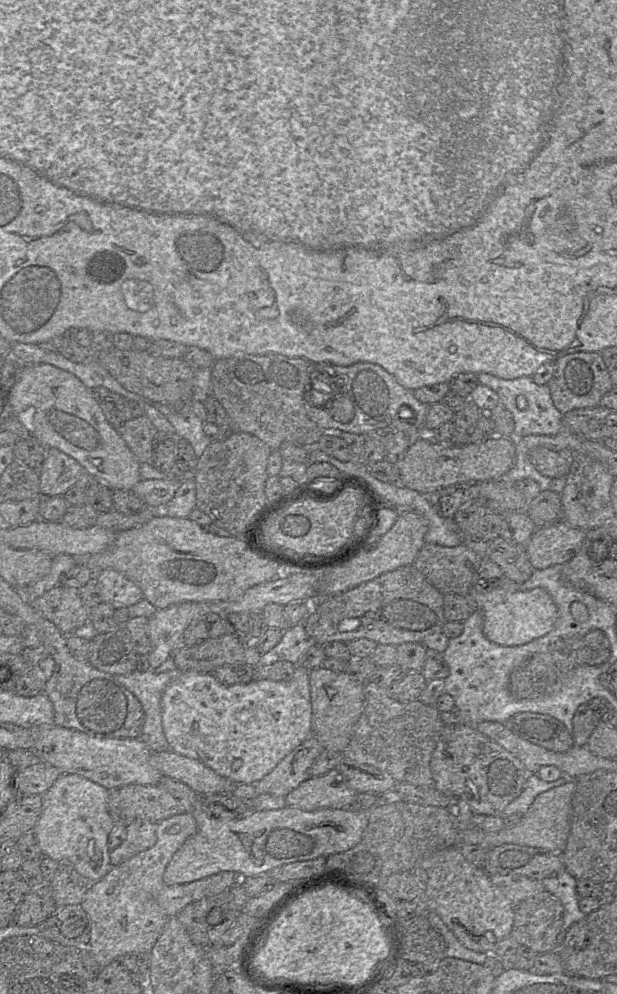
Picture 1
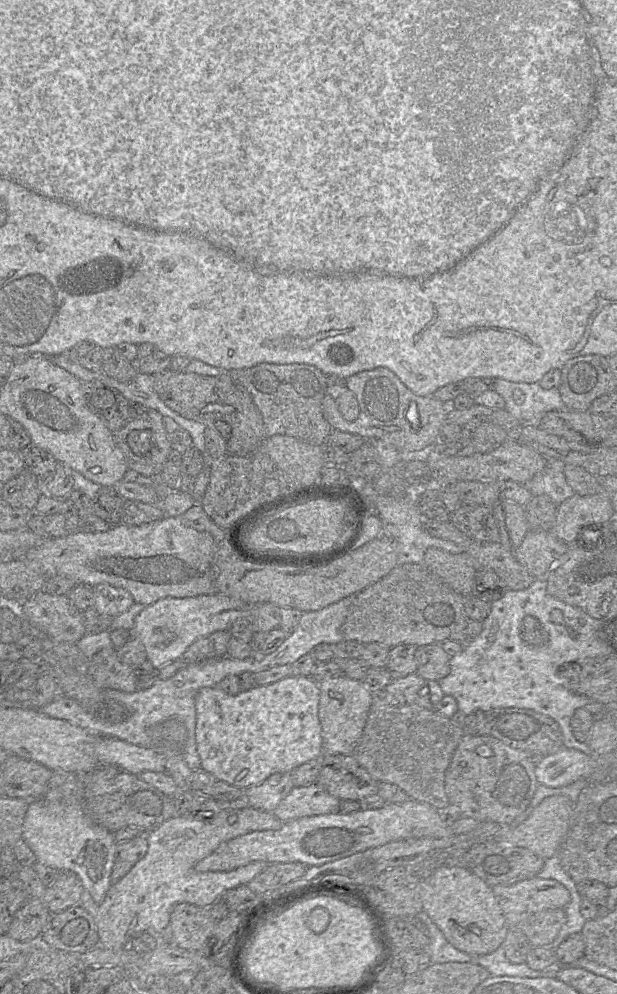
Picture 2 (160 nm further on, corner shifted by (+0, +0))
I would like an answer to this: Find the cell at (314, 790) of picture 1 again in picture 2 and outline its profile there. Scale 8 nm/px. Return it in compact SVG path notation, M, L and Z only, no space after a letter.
M319 783L295 786L272 811L283 822L301 817L338 812L340 800Z

